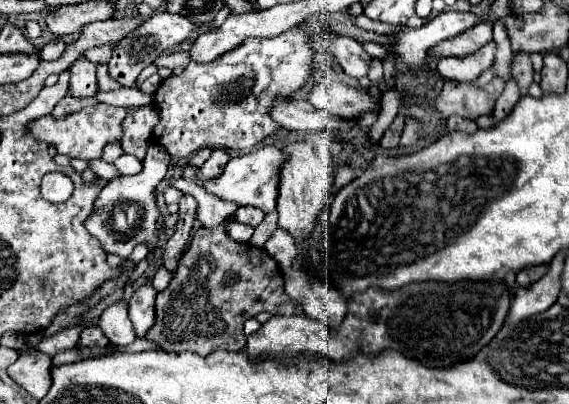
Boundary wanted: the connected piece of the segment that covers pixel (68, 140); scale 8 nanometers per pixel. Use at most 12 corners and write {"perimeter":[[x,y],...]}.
{"perimeter":[[83,107],[65,121],[29,121],[29,135],[71,159],[121,141],[123,107]]}

